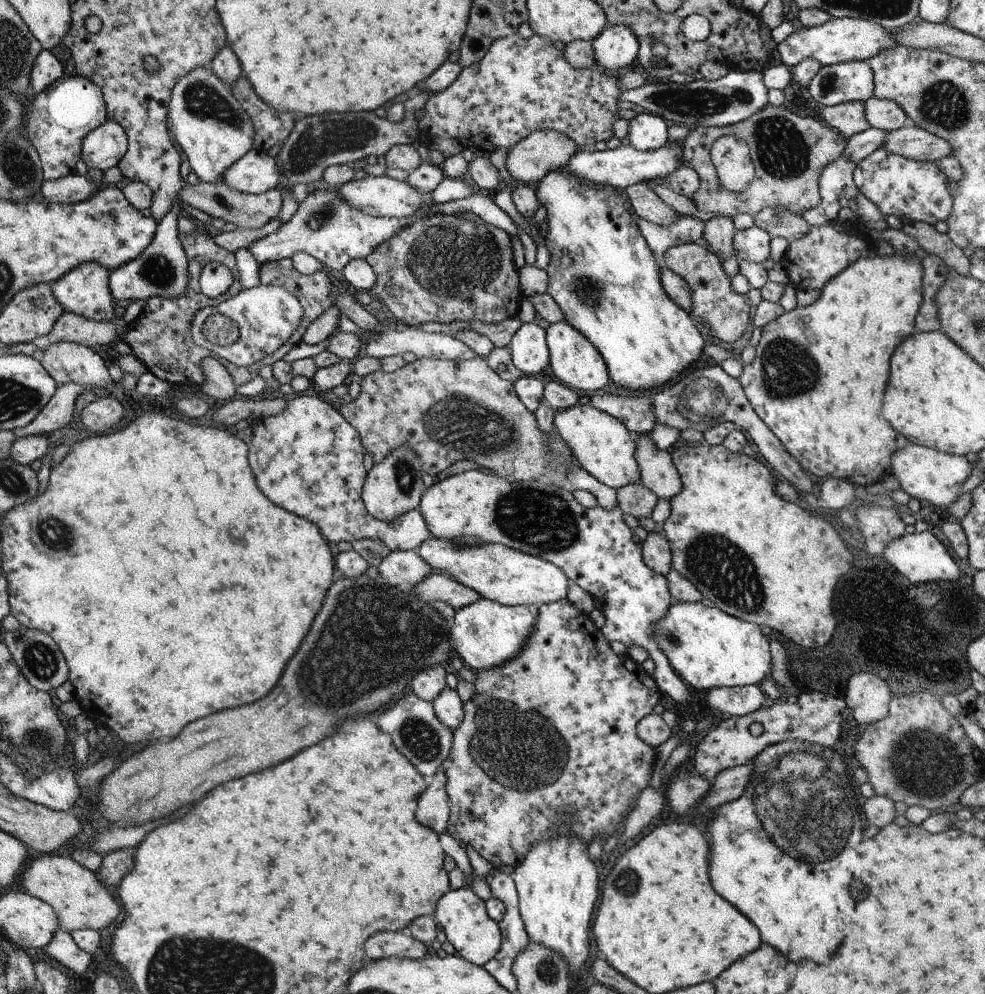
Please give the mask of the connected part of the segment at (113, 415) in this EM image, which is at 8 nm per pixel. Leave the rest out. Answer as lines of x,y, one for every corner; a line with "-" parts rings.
98,397
94,402
88,403
78,417
90,432
101,435
118,426
118,422
124,419
123,414
120,401
112,397

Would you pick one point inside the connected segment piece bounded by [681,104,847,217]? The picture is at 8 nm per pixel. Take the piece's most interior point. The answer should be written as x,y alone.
789,152

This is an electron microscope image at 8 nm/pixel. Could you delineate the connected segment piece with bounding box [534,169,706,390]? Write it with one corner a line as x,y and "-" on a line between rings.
562,169
546,173
534,186
535,195
540,205
546,209
546,220
544,222
543,244
549,250
550,261
547,274
549,285
547,293
554,297
558,306
562,309
564,319
576,330
579,330
598,349
608,367
610,378
617,384
630,390
650,390
664,384
666,381
678,376
692,362
696,362
703,353
705,347
704,333
699,331
697,323
691,313
682,310
666,293
660,282
661,263
656,258
652,249
648,246
645,236
639,229
639,216
634,213
624,189
615,189
610,185
596,184
587,180
579,179

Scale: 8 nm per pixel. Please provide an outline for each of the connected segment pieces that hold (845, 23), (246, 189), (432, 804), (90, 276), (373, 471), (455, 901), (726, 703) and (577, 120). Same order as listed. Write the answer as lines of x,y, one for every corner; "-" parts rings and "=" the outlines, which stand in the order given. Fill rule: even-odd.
852,17
831,18
828,22
817,27
795,30
777,49
781,54
781,62
787,67
795,67
805,58
815,58
822,65
833,65
848,61
868,61
879,52
898,44
893,40
891,31
887,31
882,25
872,23
866,19
=
252,148
224,172
222,182
243,193
263,193
279,188
283,180
276,159
=
440,769
433,777
429,778
428,790
418,801
416,820
428,828
442,834
447,829
450,816
449,796
446,792
447,778
=
96,261
82,263
52,284
54,296
66,312
107,321
112,314
112,290
108,286
110,269
=
398,445
393,448
380,462
374,463
370,467
368,479
365,482
363,496
369,514
381,521
393,521
402,513
418,509
421,498
426,491
422,476
422,461
415,450
406,445
=
470,887
450,889
438,900
435,915
436,923
444,928
456,954
468,962
483,967
499,953
502,944
499,923
488,916
486,903
=
759,685
716,687
705,692
704,700
712,710
726,716
744,716
770,703
=
514,33
512,36
502,37
496,39
487,50
486,56
483,56
478,62
471,64
469,67
464,67
458,74
457,79
446,89
444,92
439,92
430,96
427,100
424,109
426,115
419,120
419,132
422,132
422,136
428,136
430,138
456,138
462,145
479,148
479,150
487,153
496,150
497,148
510,148
518,141
526,138
531,132
554,129
558,132
563,132
568,135
575,144
579,146
580,150
590,151
593,148
593,144
600,142
600,140
607,141
610,137
614,136
613,124
617,120
614,115
618,111
616,108
616,102
618,93
623,92
616,86
618,78
608,76
608,74
600,73
600,70
591,69
575,69
568,64
565,59
564,53
561,50
556,50
554,42
546,37
540,37
538,35
532,35
530,39
522,39
518,34

